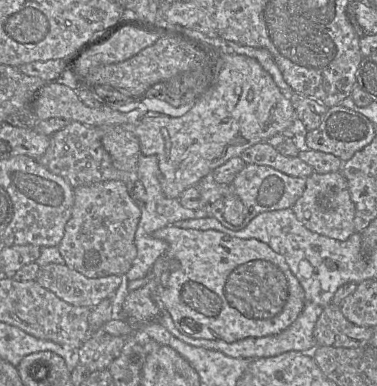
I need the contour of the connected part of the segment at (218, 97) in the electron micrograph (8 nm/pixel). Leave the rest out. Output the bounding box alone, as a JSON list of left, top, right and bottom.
[33,28,295,199]

